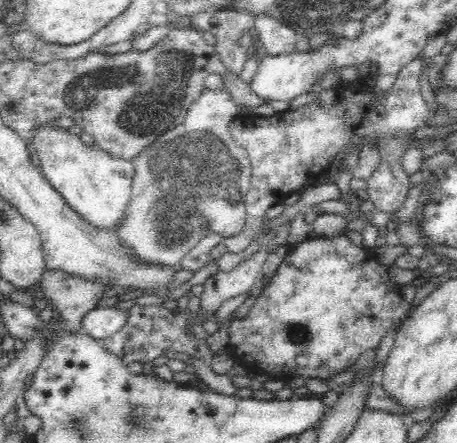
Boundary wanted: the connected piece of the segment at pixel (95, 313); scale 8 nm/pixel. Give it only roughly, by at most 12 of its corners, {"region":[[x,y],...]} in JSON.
{"region":[[94,307],[80,328],[102,342],[118,332],[128,311]]}

